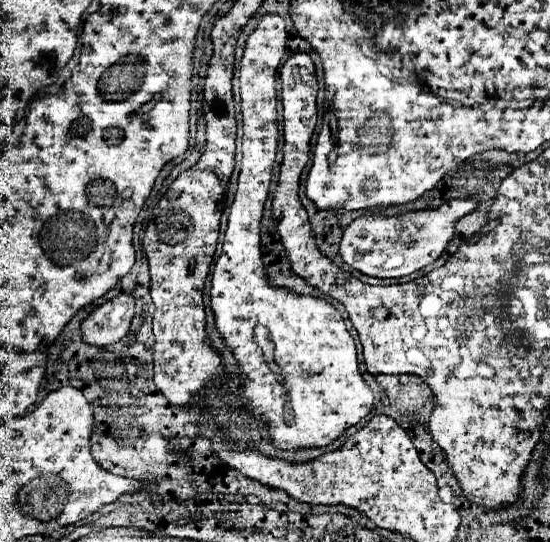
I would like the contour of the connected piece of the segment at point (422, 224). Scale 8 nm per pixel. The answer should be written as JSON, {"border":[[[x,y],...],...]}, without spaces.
{"border":[[[452,199],[439,209],[409,211],[395,217],[383,215],[363,215],[355,219],[341,239],[343,261],[371,277],[407,277],[425,265],[431,265],[445,251],[449,239],[453,237],[453,225],[463,215],[469,215],[477,208],[474,199]]]}

